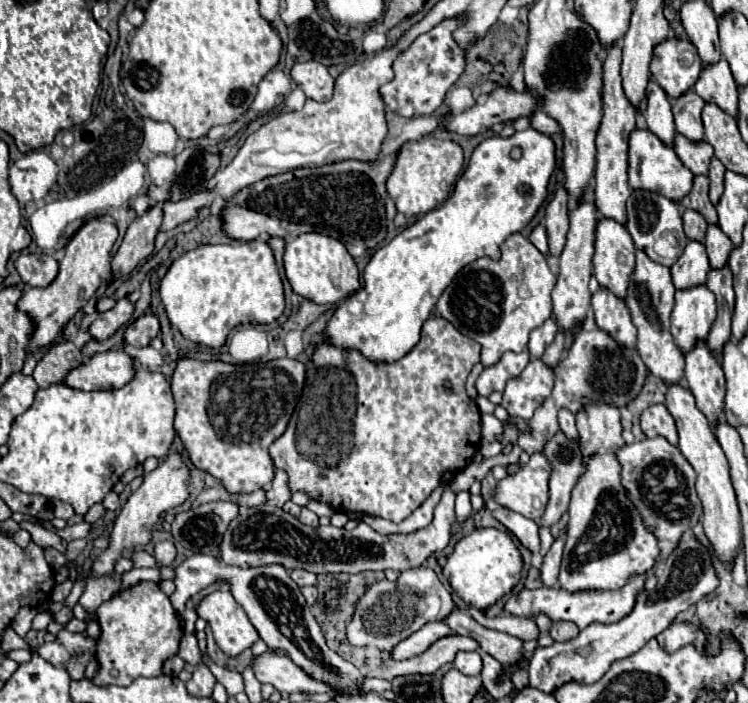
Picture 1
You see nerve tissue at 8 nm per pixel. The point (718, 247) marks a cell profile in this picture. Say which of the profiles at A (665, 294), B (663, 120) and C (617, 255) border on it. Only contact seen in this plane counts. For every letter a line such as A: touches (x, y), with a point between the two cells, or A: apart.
A: apart
B: apart
C: apart

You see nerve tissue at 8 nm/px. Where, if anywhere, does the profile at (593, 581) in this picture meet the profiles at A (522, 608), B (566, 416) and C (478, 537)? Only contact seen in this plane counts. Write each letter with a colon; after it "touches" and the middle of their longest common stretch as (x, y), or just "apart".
A: touches (612, 589)
B: touches (576, 426)
C: apart

